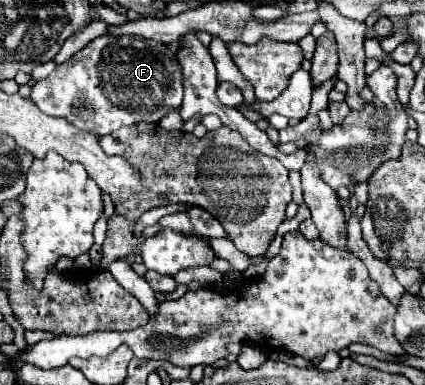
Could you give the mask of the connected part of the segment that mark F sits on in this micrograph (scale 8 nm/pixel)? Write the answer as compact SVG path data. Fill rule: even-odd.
M104 34L104 36L98 36L94 38L88 46L84 46L82 50L78 50L70 60L66 60L64 64L56 66L56 70L44 78L44 80L38 80L34 86L32 86L32 102L46 114L50 116L64 116L68 120L72 120L74 126L82 128L82 130L88 130L88 132L96 132L98 136L106 136L106 134L112 134L114 130L122 128L122 126L132 126L132 124L138 124L138 122L160 122L170 110L178 110L180 104L182 104L182 96L184 96L184 76L182 76L182 68L176 60L176 52L166 46L166 44L160 44L156 40L144 40L140 36L112 36L112 34Z

